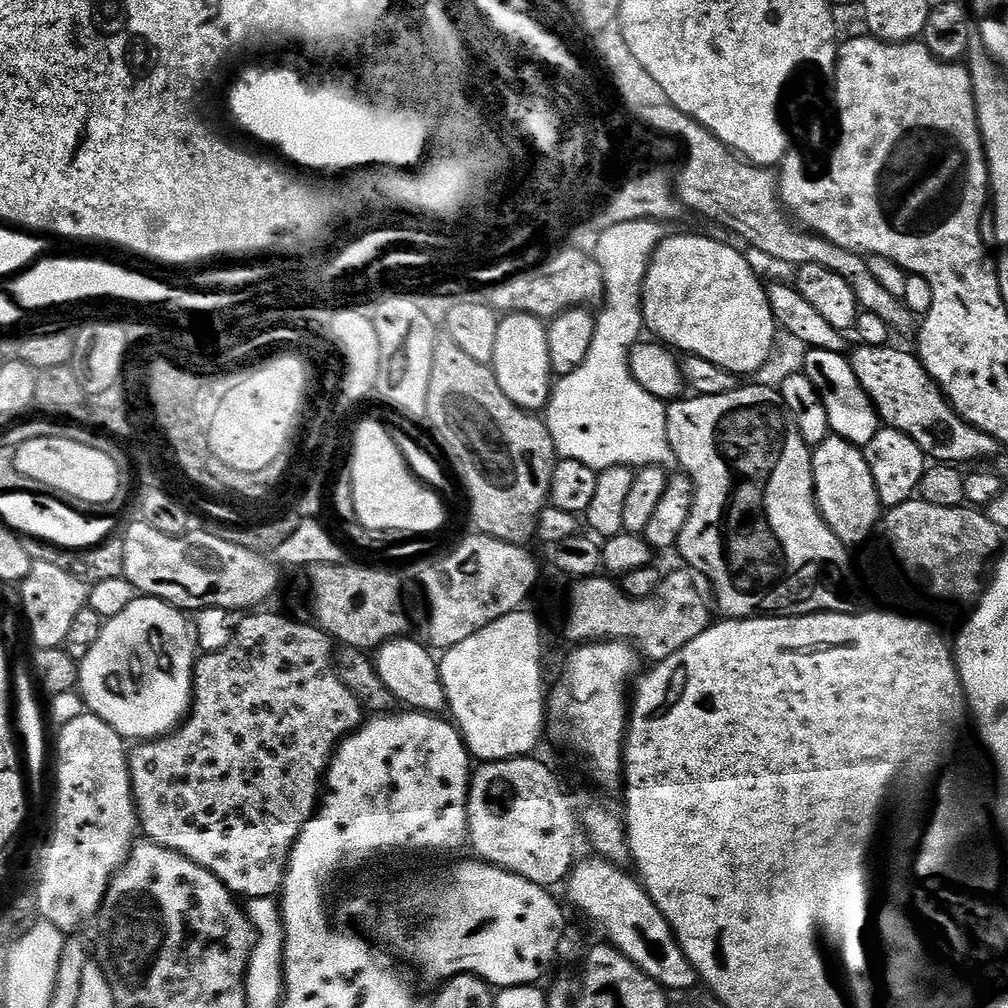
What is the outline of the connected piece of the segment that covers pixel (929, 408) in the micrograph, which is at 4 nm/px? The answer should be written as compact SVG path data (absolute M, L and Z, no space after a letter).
M856 346L856 349L850 352L852 370L862 386L862 390L875 406L881 421L887 427L914 438L914 442L918 442L918 446L924 451L925 457L937 465L964 466L962 464L968 464L971 460L990 459L998 451L996 440L992 436L985 435L984 432L977 431L976 428L969 427L955 414L951 405L941 395L940 388L928 377L928 371L920 365L919 359L911 351L908 351L909 353L899 352L898 349L892 347L866 348Z

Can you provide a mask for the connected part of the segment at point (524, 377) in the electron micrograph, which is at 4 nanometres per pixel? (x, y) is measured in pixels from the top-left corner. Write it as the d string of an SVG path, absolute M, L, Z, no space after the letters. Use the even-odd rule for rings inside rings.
M514 312L501 319L494 341L494 358L490 367L498 378L498 386L502 386L502 394L506 394L514 406L533 414L547 409L548 398L554 387L550 354L546 346L547 333L548 329L541 317Z

